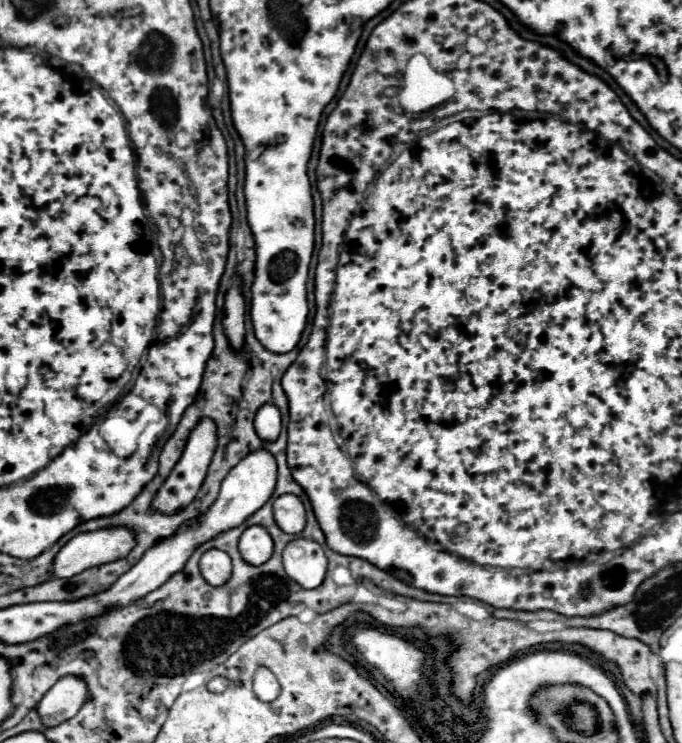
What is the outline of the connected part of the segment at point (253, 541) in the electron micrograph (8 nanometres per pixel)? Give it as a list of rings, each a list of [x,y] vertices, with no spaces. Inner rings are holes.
[[[248,526],[240,536],[238,548],[248,564],[260,566],[272,556],[274,542],[264,526]]]

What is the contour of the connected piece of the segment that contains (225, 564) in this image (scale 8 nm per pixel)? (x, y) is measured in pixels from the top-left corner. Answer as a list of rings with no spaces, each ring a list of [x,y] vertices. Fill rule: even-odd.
[[[216,548],[204,552],[200,558],[200,572],[210,586],[214,586],[214,588],[224,586],[232,576],[230,556],[222,550],[216,550]]]

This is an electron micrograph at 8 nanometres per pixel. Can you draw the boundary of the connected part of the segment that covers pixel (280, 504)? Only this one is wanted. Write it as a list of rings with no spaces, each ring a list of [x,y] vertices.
[[[282,494],[274,500],[276,524],[288,534],[300,534],[306,526],[306,508],[296,494]]]

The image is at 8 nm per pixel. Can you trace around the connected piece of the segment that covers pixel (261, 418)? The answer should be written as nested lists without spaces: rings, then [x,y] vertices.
[[[272,402],[260,406],[260,410],[256,412],[256,418],[254,418],[254,428],[256,428],[258,436],[262,436],[262,440],[276,440],[282,430],[280,410]]]

